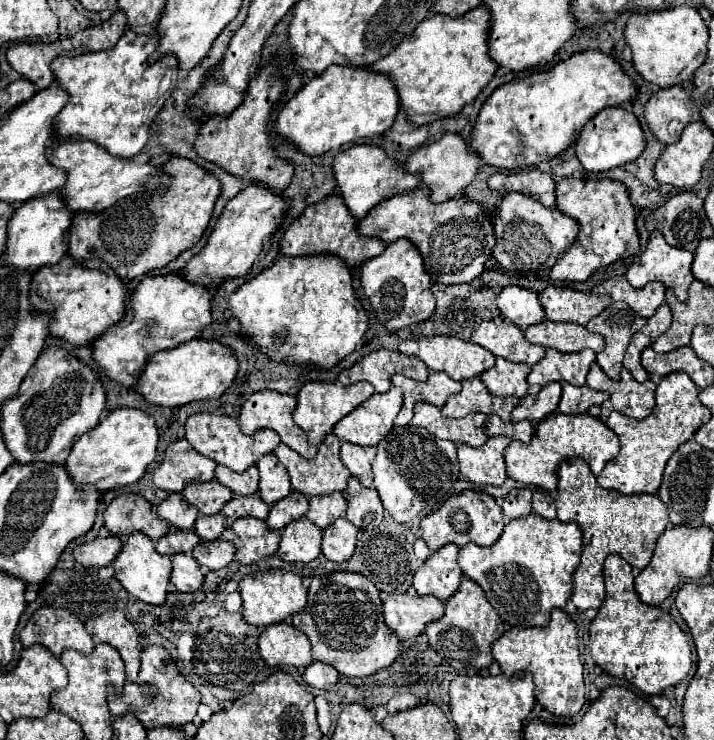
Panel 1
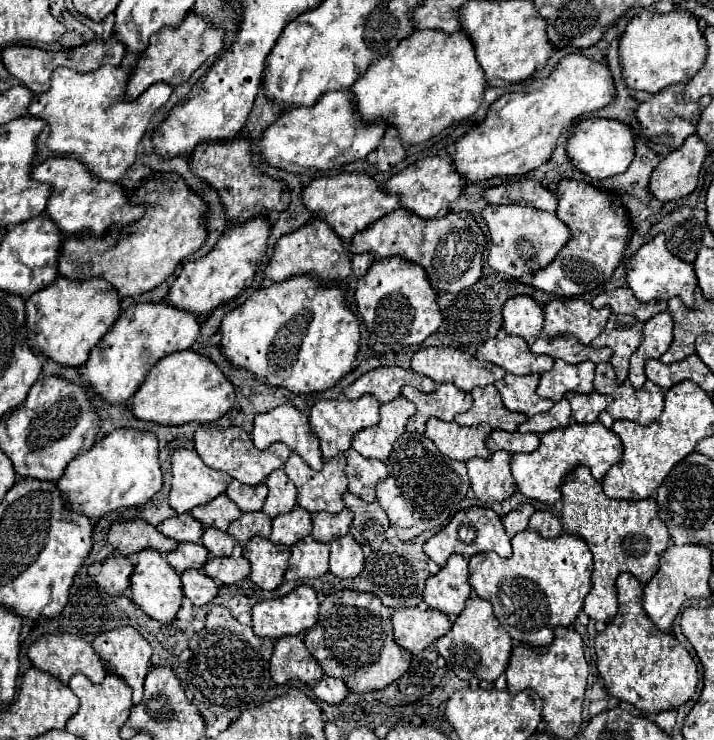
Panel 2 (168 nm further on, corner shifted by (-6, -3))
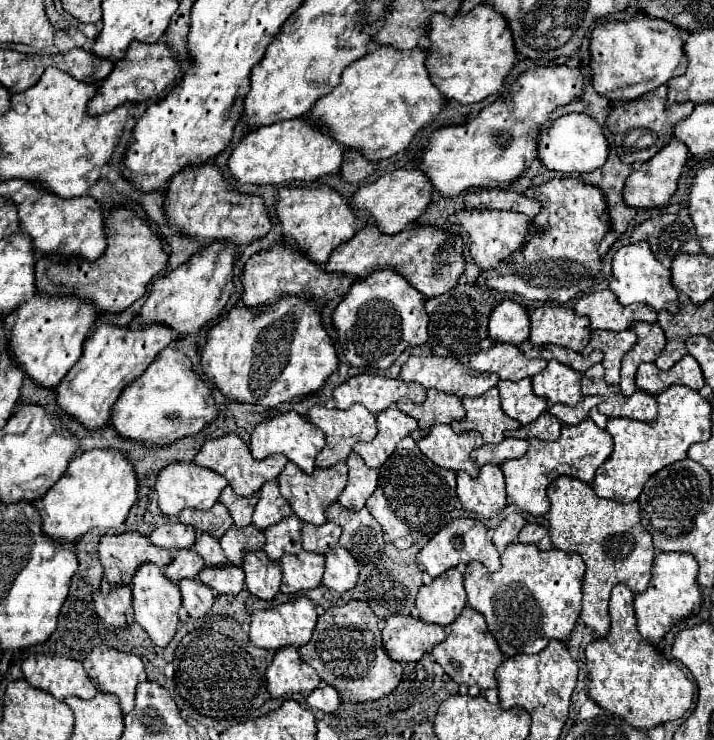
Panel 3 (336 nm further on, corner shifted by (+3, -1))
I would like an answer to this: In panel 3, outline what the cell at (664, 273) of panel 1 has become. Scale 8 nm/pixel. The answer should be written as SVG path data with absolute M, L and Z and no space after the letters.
M646 241L630 243L626 247L620 247L612 261L612 281L610 291L616 295L616 299L622 305L632 303L644 303L650 305L656 313L660 309L666 309L670 313L678 313L678 291L674 291L670 283L670 269L666 269L658 259L654 259L650 245Z

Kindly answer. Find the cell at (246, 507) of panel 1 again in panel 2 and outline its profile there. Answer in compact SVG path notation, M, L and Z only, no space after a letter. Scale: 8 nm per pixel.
M253 511L251 515L241 515L239 519L235 519L235 523L231 523L229 533L235 537L235 541L239 545L245 545L255 535L269 537L269 533L271 533L271 517L263 515L261 511Z

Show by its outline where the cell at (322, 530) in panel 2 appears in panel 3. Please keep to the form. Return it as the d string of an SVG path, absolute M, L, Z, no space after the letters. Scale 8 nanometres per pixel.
M324 523L324 525L304 525L302 527L302 543L304 549L310 553L320 553L324 555L326 549L334 549L338 545L340 537L340 527L334 523Z

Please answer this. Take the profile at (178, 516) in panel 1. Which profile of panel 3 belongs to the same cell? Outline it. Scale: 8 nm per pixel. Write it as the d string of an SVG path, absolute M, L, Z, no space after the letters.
M184 523L162 525L150 535L152 545L156 545L160 549L170 549L170 551L190 549L194 545L194 541L196 541L196 531Z

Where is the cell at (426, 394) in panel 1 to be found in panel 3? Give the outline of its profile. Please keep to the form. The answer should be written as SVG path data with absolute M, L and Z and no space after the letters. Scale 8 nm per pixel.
M436 389L428 391L426 401L422 405L414 405L414 403L402 399L396 403L396 407L402 413L406 413L418 421L420 429L412 433L414 441L420 441L426 435L426 431L430 431L430 427L436 423L450 425L452 421L462 421L466 417L466 411L464 411L460 397L448 395L448 393L442 393Z

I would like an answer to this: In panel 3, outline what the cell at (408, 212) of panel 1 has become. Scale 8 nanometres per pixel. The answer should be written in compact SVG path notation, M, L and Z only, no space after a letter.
M366 225L350 241L338 245L330 255L324 271L346 273L354 279L364 279L378 269L394 269L426 299L450 291L464 271L464 245L458 235L434 227L410 227L398 235L384 235L376 225Z

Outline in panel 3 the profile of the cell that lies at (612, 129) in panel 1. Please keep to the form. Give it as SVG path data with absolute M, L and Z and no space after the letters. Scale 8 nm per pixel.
M568 113L550 123L548 129L538 133L538 159L546 169L560 173L590 173L602 167L608 157L608 141L602 127L588 115Z

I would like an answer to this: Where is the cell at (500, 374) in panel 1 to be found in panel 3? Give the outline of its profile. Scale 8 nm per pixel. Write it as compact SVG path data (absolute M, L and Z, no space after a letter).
M500 381L498 383L500 397L502 397L502 409L506 415L516 419L522 425L530 425L536 417L548 411L546 399L534 395L532 381Z

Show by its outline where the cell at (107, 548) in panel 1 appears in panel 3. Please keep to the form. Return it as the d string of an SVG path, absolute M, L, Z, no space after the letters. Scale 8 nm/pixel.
M112 587L106 595L96 593L94 605L108 631L124 631L128 627L128 613L132 609L132 589Z

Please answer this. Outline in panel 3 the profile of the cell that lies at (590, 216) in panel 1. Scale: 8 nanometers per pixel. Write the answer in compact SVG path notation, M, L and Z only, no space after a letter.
M578 177L552 179L534 189L534 199L542 203L540 213L532 219L530 241L502 265L482 271L486 287L500 293L516 293L530 301L566 303L592 287L594 275L600 271L598 245L610 231L606 199L598 187L584 183Z

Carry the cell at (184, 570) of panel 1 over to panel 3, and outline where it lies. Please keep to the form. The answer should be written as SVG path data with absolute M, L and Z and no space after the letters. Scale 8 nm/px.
M188 579L188 581L180 581L180 591L182 591L182 605L188 611L190 617L200 619L206 617L216 601L216 593L202 585L202 581L198 579Z

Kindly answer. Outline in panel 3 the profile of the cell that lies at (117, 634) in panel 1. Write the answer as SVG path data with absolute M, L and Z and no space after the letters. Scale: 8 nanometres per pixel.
M102 643L86 657L84 669L96 691L112 693L120 699L122 715L134 709L136 685L144 677L144 663L138 655L128 655Z

